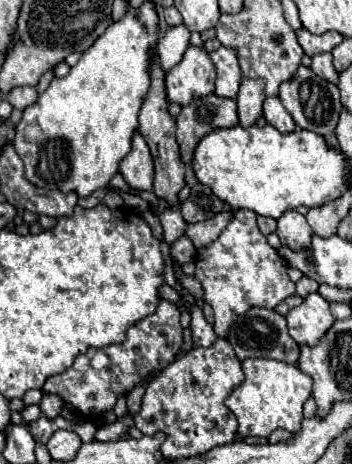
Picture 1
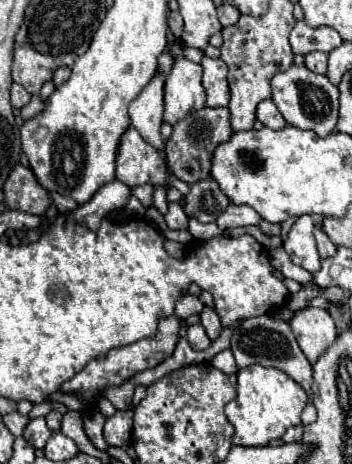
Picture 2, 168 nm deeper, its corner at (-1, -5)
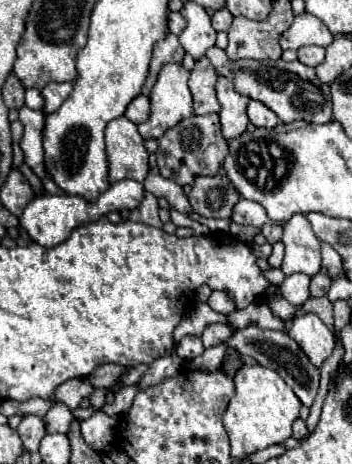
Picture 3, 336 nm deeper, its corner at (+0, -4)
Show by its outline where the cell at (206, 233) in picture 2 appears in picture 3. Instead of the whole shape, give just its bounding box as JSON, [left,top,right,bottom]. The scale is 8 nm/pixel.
[143,172,191,214]

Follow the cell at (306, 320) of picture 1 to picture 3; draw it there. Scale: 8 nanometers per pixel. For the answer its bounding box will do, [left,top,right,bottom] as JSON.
[289,314,335,368]

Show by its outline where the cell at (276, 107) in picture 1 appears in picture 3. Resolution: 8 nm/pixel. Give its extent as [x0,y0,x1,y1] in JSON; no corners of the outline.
[247,100,279,128]

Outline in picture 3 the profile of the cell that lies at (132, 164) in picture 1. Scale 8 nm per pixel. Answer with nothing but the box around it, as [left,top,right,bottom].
[105,116,149,184]

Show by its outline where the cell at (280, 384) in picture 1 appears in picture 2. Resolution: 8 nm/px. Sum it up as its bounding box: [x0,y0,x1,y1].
[226,365,310,445]

